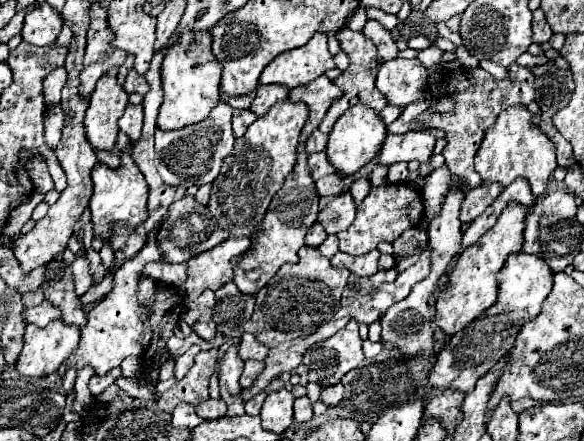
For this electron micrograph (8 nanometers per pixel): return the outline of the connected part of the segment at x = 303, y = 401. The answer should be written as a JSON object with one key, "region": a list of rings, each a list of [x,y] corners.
{"region":[[[308,396],[296,398],[294,402],[294,420],[296,422],[308,422],[312,418],[312,402],[308,400]]]}

